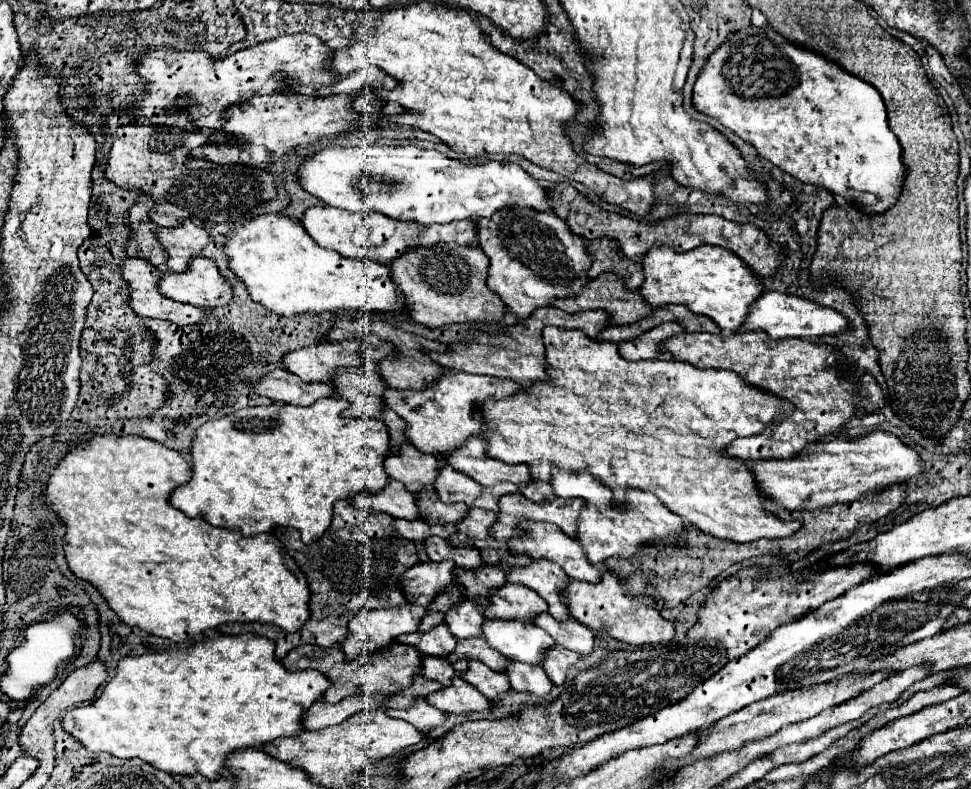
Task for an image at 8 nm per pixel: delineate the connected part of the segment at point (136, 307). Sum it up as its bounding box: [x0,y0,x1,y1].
[121,259,205,325]

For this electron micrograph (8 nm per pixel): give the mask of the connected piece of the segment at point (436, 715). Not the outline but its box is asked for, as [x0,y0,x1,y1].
[385,699,445,731]

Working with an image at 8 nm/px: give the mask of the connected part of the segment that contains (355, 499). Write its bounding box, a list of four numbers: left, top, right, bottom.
[351,481,419,519]

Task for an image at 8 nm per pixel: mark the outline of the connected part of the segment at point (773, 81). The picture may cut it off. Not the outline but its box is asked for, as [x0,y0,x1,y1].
[693,27,907,215]

